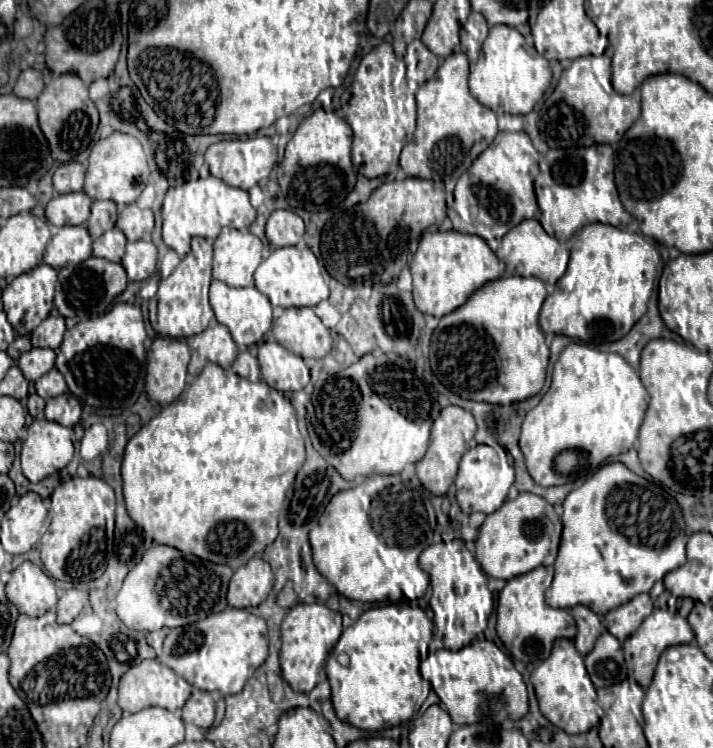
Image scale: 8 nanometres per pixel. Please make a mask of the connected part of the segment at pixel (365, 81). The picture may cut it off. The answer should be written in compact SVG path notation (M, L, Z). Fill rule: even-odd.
M420 39L408 46L408 54L401 59L396 58L388 42L382 42L362 58L354 82L341 96L344 118L354 130L352 162L360 174L366 178L378 178L394 170L400 150L412 140L414 128L418 126L416 92L424 82L436 76L438 68L438 58ZM430 70L436 71L431 73Z

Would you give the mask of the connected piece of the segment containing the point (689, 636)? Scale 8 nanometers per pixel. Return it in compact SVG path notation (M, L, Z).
M654 610L644 622L642 626L634 632L622 644L625 664L629 672L630 678L646 690L652 682L654 676L654 668L658 664L660 654L668 648L668 646L676 646L676 644L690 644L694 640L694 632L688 624L686 618L682 618L678 612L668 612L668 610Z

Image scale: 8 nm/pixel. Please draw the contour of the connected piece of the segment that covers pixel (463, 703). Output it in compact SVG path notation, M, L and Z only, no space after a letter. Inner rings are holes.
M474 640L472 644L464 646L458 652L452 650L438 650L431 653L421 662L420 673L422 677L429 681L446 706L450 718L458 726L468 726L468 724L502 724L504 720L520 720L528 712L528 692L526 684L522 680L522 674L514 668L512 660L490 640Z

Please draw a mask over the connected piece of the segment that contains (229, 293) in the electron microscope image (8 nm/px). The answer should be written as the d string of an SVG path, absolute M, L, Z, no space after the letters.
M214 266L210 285L210 305L212 310L214 310L214 314L216 314L216 320L220 324L228 326L234 342L240 348L246 348L250 344L260 342L260 338L272 326L272 304L270 304L270 300L258 288L254 288L254 286L248 286L248 288L230 288L228 284L214 280Z

